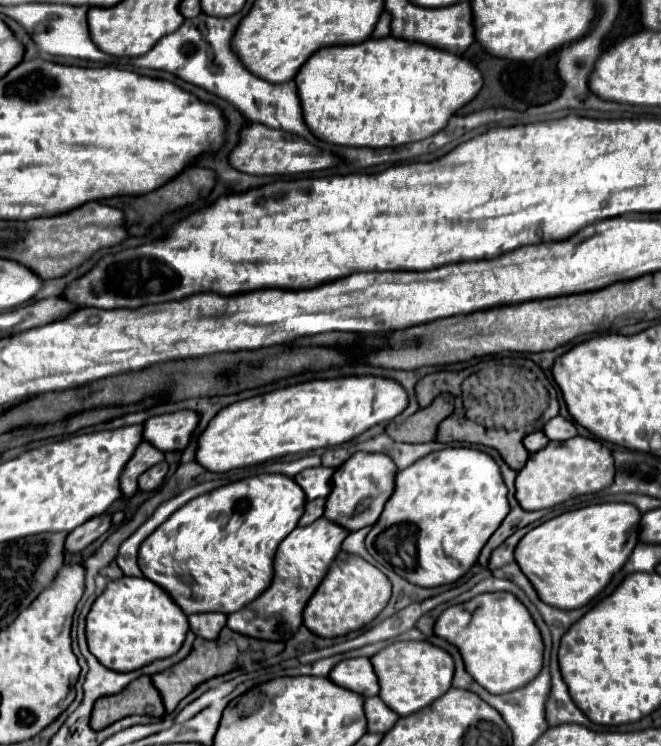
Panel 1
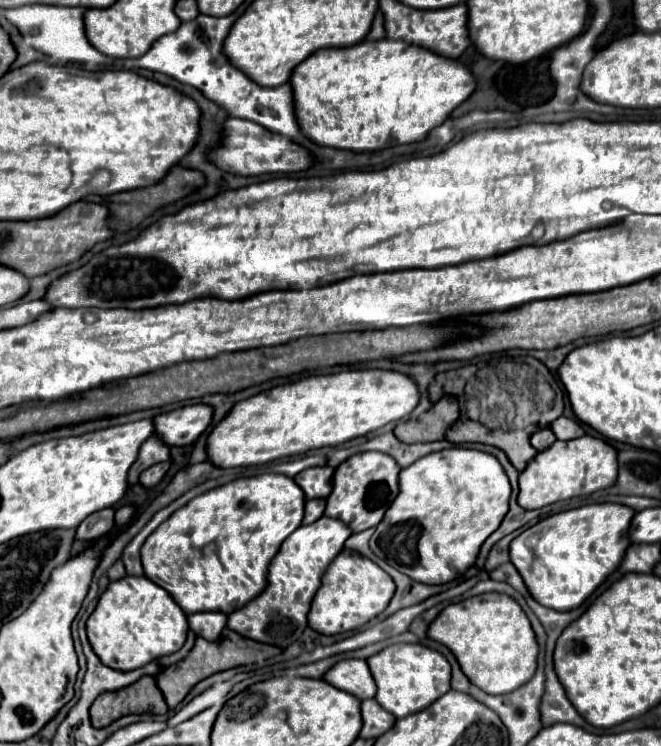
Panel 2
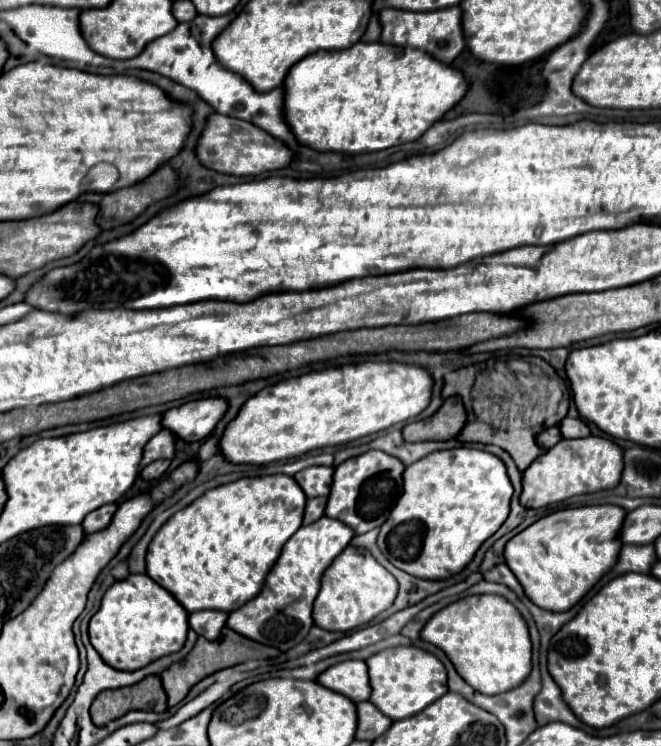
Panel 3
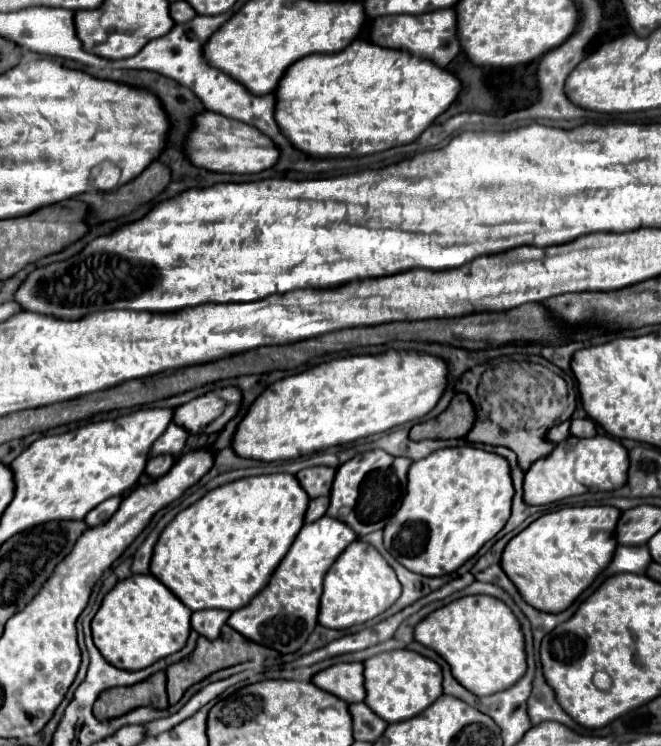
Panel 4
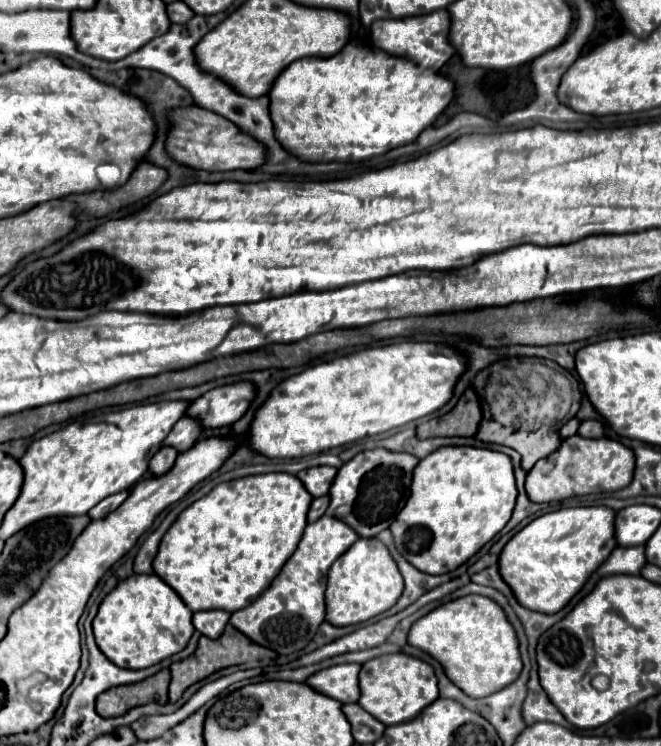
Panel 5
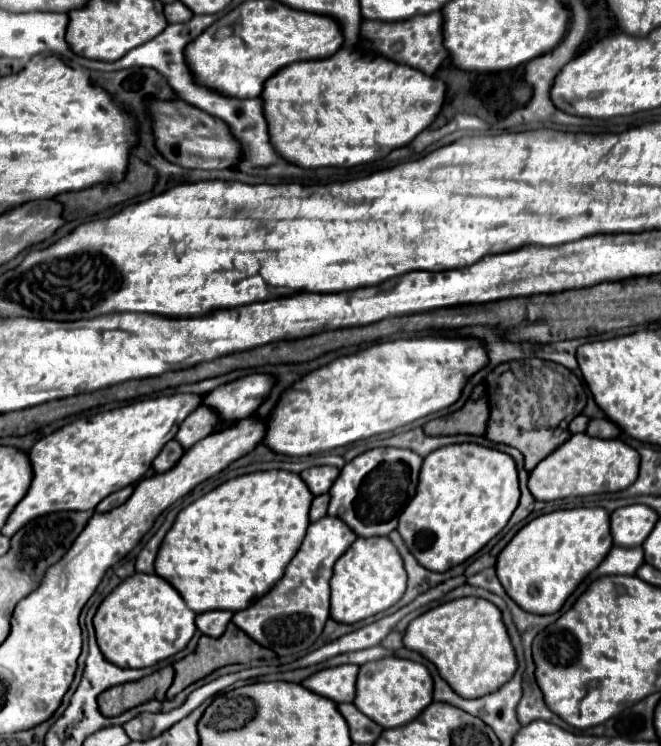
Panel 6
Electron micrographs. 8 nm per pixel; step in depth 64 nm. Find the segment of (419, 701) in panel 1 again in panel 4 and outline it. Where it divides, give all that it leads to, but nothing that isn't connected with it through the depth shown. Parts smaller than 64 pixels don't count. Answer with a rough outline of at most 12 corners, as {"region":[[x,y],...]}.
{"region":[[412,650],[364,662],[366,704],[386,722],[442,694],[442,668]]}

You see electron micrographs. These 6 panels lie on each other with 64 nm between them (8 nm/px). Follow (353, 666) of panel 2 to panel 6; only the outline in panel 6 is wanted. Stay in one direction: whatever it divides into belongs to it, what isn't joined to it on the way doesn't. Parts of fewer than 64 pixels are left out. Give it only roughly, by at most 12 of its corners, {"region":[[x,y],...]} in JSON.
{"region":[[356,664],[320,670],[302,684],[334,702],[354,702]]}

